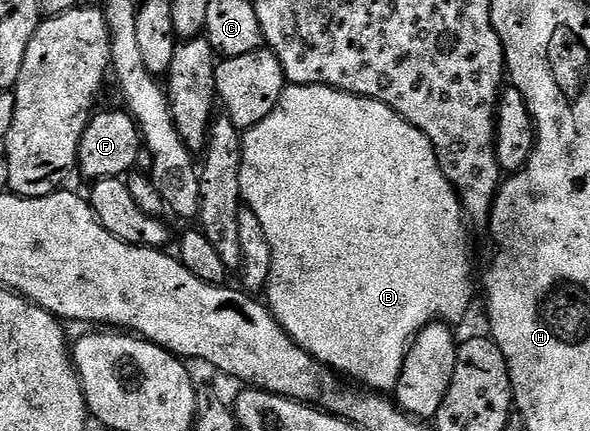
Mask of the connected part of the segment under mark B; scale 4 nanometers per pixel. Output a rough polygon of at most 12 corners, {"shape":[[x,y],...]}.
{"shape":[[284,87],[242,132],[265,303],[394,392],[471,307],[459,194],[376,99]]}

